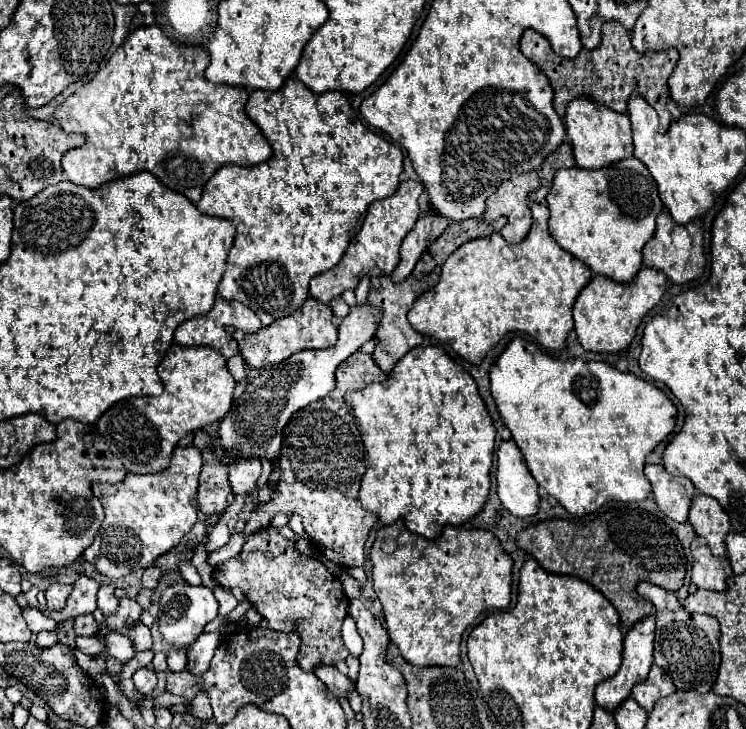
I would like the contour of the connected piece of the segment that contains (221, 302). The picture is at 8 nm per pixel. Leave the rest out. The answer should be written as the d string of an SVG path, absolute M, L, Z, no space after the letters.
M216 298L212 310L208 314L202 314L202 316L194 316L186 322L182 322L178 328L176 328L176 334L174 334L174 340L182 346L210 346L210 348L216 348L222 352L224 358L232 358L238 354L238 342L224 330L226 326L234 326L234 328L240 328L242 332L258 332L262 328L260 324L260 318L254 316L252 310L248 310L248 307L236 300L228 301L224 298Z

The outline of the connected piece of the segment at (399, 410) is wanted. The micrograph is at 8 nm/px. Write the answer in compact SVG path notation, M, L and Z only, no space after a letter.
M416 346L416 348L412 348L404 358L400 358L394 364L392 372L388 374L388 380L372 382L362 390L350 390L350 392L346 392L344 400L346 400L352 416L356 418L360 432L362 432L362 444L364 444L364 452L366 452L366 472L364 472L362 484L360 484L360 502L366 510L376 512L384 524L394 524L396 520L404 520L404 524L410 532L430 536L430 538L438 536L444 526L460 526L468 518L476 516L482 510L484 502L488 500L488 490L490 490L490 468L492 468L496 430L494 430L492 418L490 418L480 394L478 394L474 378L460 364L456 364L444 352L442 346Z

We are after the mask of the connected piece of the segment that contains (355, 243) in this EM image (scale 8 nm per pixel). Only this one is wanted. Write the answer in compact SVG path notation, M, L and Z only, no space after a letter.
M404 180L404 182L400 182L396 194L372 202L368 206L368 214L364 218L360 232L352 238L342 260L334 268L330 268L310 280L310 296L328 304L334 296L340 296L344 290L348 290L348 288L354 290L360 284L362 276L366 276L368 270L372 270L376 266L384 274L392 274L400 262L400 244L402 244L404 236L412 230L412 226L420 214L418 196L422 194L422 190L424 190L424 186L420 182Z

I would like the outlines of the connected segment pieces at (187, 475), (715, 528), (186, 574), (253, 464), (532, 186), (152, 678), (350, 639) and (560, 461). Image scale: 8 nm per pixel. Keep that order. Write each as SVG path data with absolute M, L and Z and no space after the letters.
M196 446L176 448L170 460L170 466L156 474L126 474L126 478L118 484L92 484L94 496L102 502L106 510L106 518L94 538L94 542L84 550L84 560L88 560L98 572L104 576L118 580L134 570L144 570L152 566L154 558L160 554L166 554L172 550L184 534L190 532L190 528L196 522L196 508L198 508L198 476L202 470L202 452Z
M696 494L690 504L688 522L694 526L694 532L706 538L714 556L724 556L724 536L730 532L730 520L720 508L718 500L704 494Z
M181 560L179 562L179 569L181 571L182 577L189 583L194 586L201 585L202 580L196 568L192 565L191 562L187 560Z
M240 460L230 468L230 488L234 496L252 496L256 492L256 482L260 478L260 460Z
M534 170L512 176L510 180L502 182L492 196L488 196L486 212L482 218L488 222L494 222L496 218L506 216L508 222L500 230L500 234L510 242L520 242L532 226L528 194L534 192L538 186L540 186L540 180Z
M140 668L140 670L136 670L134 684L136 684L136 688L142 694L146 694L146 696L154 694L154 688L156 688L156 674L154 674L154 670L152 668Z
M350 616L344 618L344 624L342 624L342 640L346 644L346 648L350 650L352 656L360 656L362 654L362 638L356 630L356 624Z
M514 338L490 370L490 390L530 474L538 486L554 496L570 514L584 516L610 500L638 502L650 494L650 482L642 472L644 458L656 444L672 434L678 414L670 398L654 384L630 372L620 372L608 362L594 362L592 368L582 358L560 362L542 352L536 344Z

